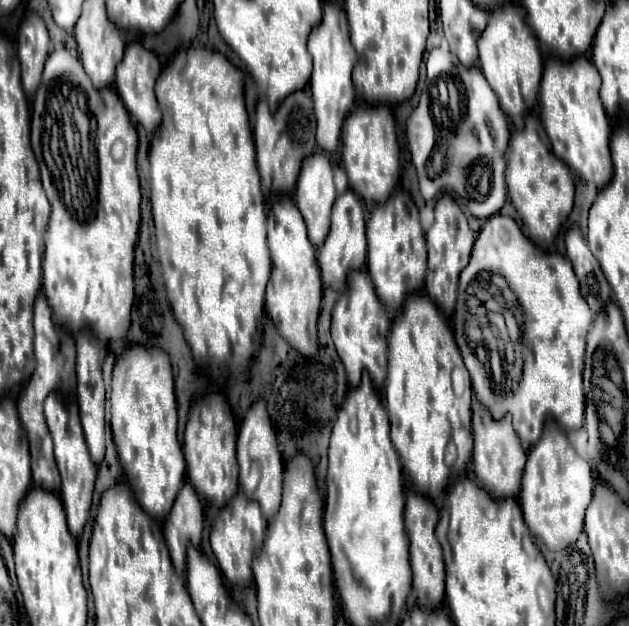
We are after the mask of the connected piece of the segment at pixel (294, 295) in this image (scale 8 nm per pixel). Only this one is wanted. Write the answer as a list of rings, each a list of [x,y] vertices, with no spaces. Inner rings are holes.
[[[277,195],[269,209],[269,251],[271,251],[271,277],[267,283],[265,309],[279,333],[289,341],[293,349],[303,355],[317,353],[317,319],[319,305],[323,293],[323,281],[315,257],[315,249],[307,237],[307,229],[303,217],[295,205],[295,201],[287,195]]]

